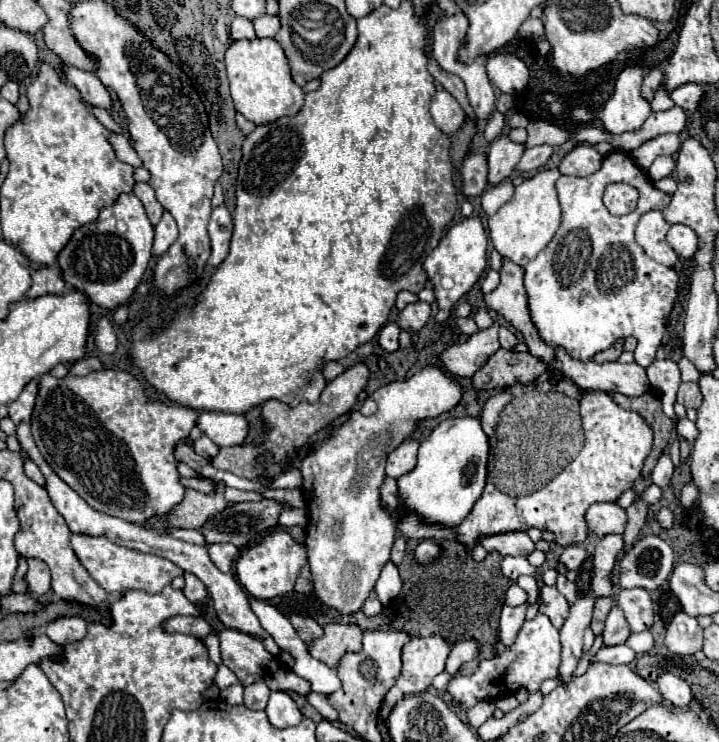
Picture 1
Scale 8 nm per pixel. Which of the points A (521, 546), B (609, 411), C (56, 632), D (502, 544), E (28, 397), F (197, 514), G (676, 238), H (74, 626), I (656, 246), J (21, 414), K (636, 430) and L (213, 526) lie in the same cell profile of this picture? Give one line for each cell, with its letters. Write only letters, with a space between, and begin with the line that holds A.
A D
B K
C H
E J
F
G
I
L

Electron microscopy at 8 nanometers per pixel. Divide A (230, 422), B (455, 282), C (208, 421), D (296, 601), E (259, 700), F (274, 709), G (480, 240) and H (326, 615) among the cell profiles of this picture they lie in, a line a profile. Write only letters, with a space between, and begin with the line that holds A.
A C
B G
D H
E
F

